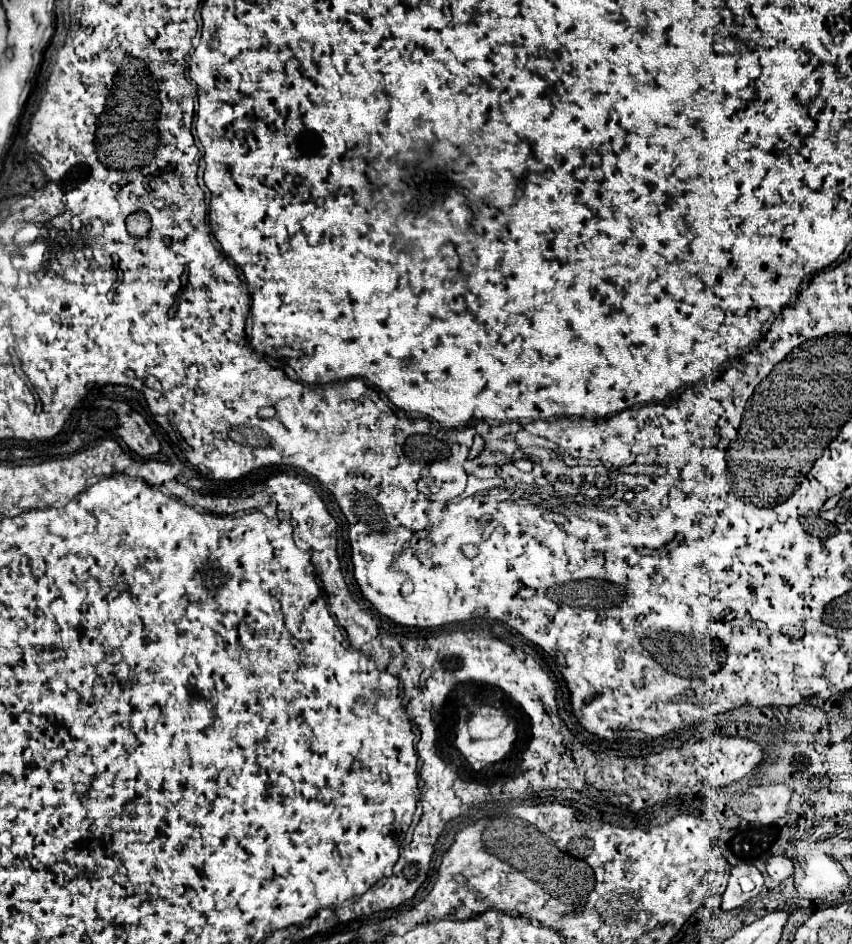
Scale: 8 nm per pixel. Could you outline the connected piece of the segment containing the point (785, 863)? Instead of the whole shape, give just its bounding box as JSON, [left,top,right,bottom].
[766,856,794,880]

